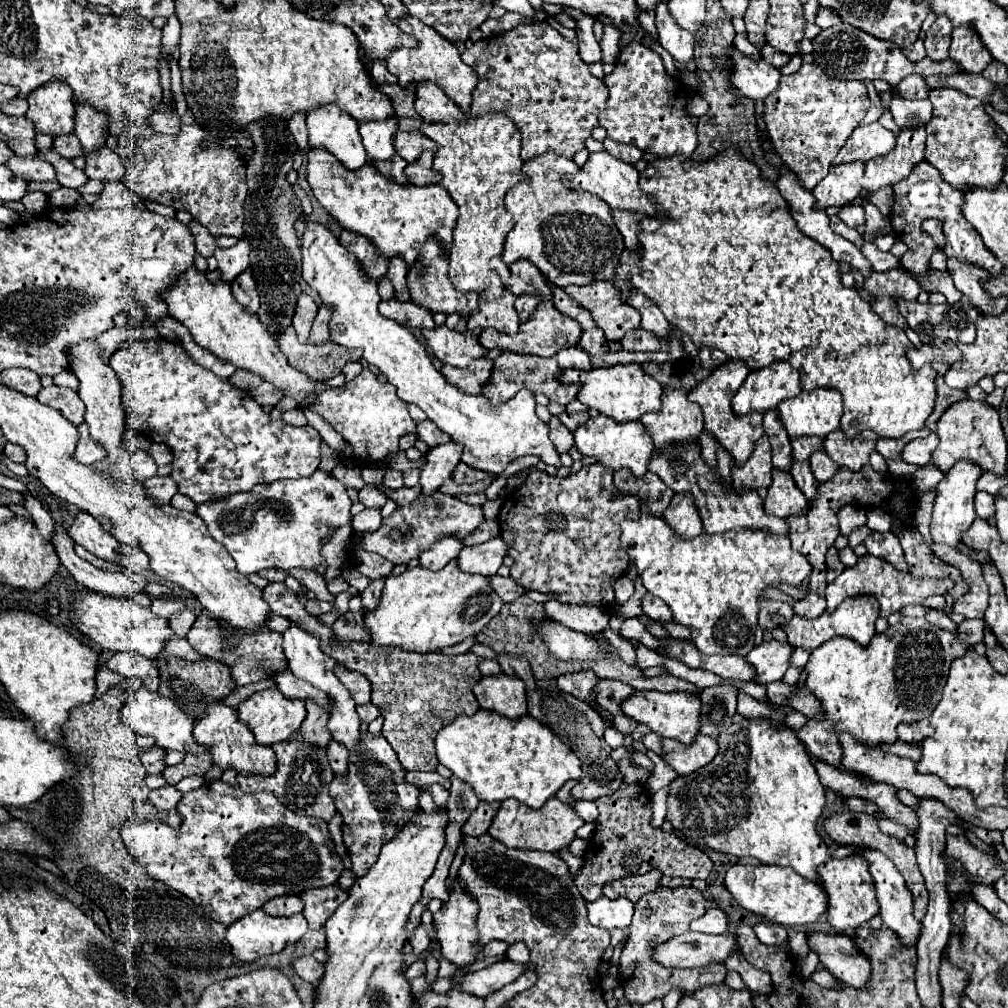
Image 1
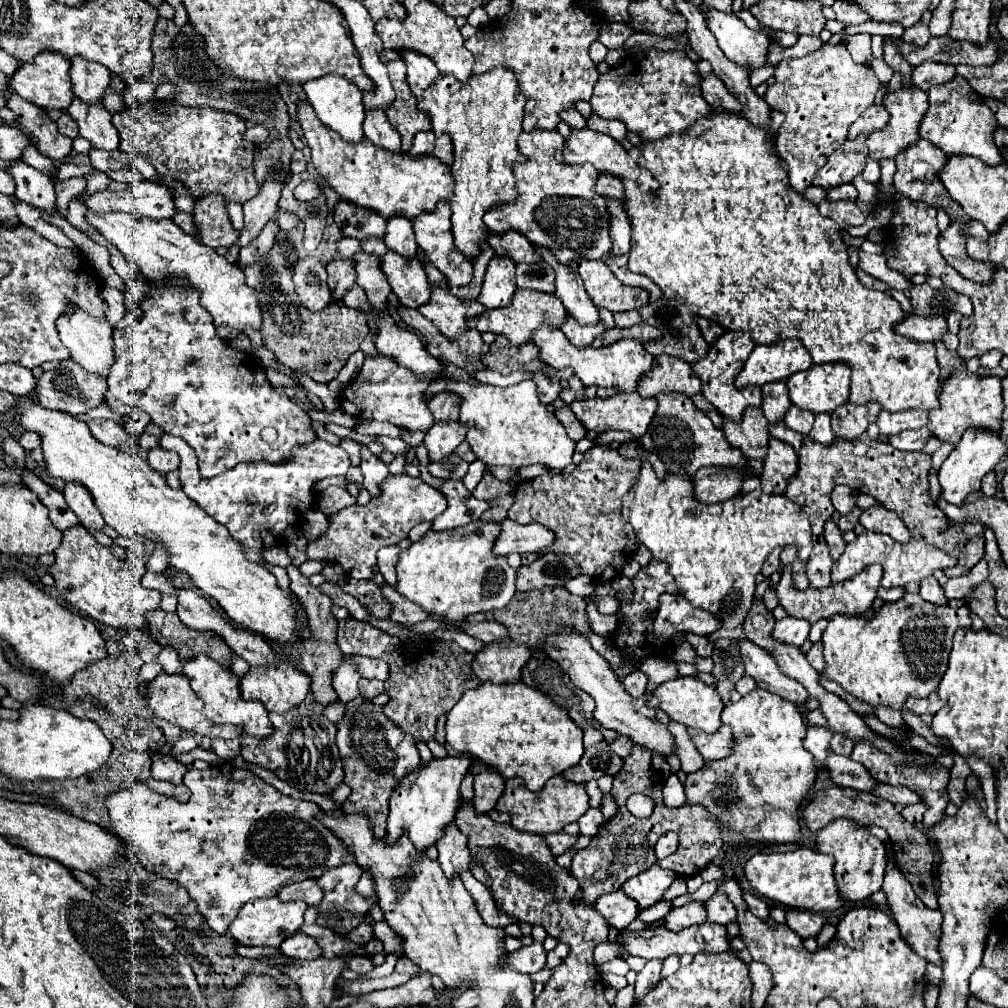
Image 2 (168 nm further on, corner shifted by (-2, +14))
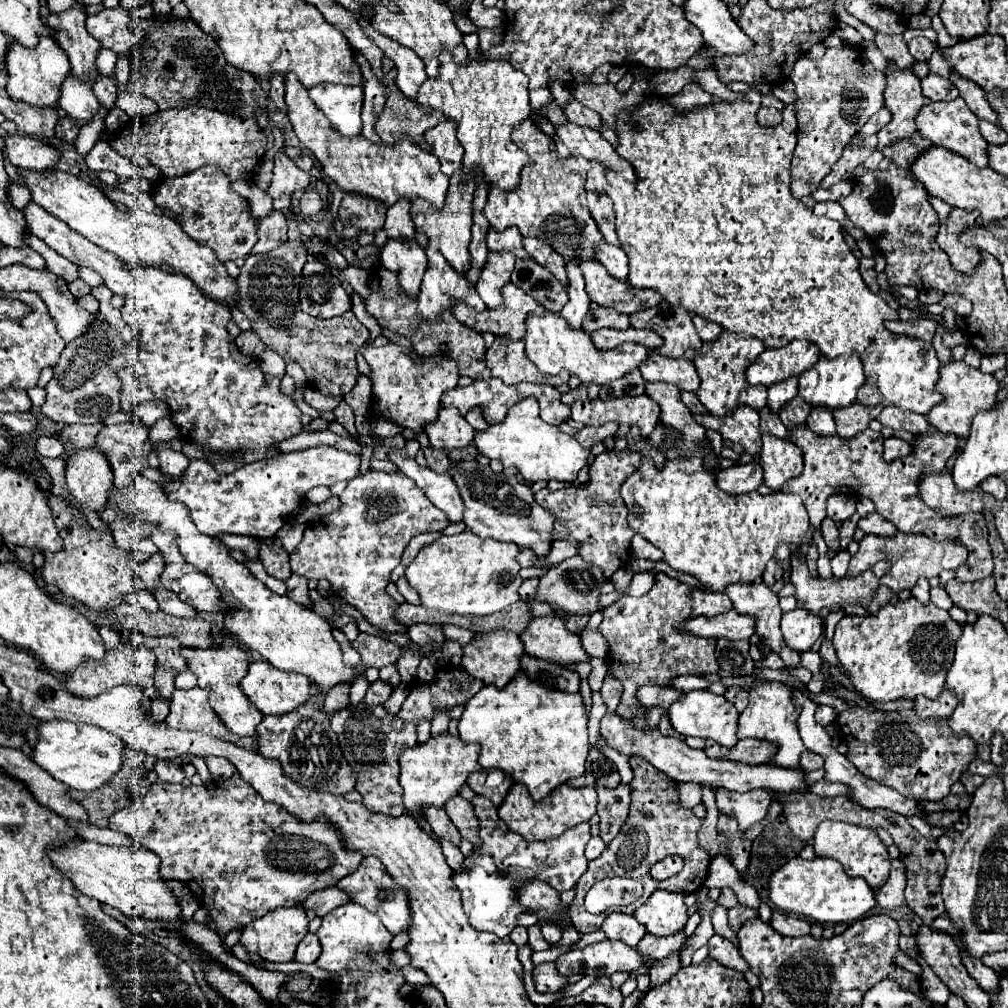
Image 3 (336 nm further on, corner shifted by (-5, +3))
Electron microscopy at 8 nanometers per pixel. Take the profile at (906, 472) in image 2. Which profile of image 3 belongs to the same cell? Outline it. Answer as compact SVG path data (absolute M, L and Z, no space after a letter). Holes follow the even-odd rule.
M803 424L791 430L789 440L797 444L799 448L803 448L805 466L803 466L801 476L783 484L781 490L799 494L803 498L803 504L809 512L813 528L819 528L821 520L825 518L825 500L829 496L859 492L861 496L871 498L877 506L877 512L889 522L893 522L903 532L925 534L925 536L931 536L933 540L949 540L949 538L959 540L969 552L963 580L975 582L975 580L983 580L993 574L993 558L991 558L991 548L987 542L987 526L985 526L983 514L969 512L969 514L959 514L959 516L943 516L941 512L929 508L919 496L919 488L917 488L919 476L927 472L939 472L945 468L949 456L957 448L955 434L945 434L931 426L926 433L917 434L911 454L897 458L891 464L883 460L883 434L873 432L871 428L861 430L853 438L841 440L837 434L819 436Z

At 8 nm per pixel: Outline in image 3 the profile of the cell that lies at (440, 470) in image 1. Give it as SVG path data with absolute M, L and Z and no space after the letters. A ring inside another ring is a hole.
M441 408L437 414L437 420L427 424L425 432L427 432L429 442L435 450L465 448L471 444L471 440L475 436L475 430L459 414L457 408Z

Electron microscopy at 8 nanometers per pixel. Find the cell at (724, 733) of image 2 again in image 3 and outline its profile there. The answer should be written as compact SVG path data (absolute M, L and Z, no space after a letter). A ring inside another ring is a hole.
M707 740L705 746L707 756L711 758L723 758L723 760L739 760L743 764L767 764L773 760L777 746L767 740L739 740L735 748L725 748L713 740Z

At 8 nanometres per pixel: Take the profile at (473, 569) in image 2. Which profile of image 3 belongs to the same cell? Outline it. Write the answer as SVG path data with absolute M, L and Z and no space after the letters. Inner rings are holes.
M469 528L455 536L441 536L431 546L425 546L419 556L407 566L407 580L409 584L419 592L421 606L453 612L453 614L473 614L473 616L487 616L501 612L503 608L519 602L519 586L521 586L521 564L515 560L519 554L519 548L513 542L501 542L493 538L479 538Z

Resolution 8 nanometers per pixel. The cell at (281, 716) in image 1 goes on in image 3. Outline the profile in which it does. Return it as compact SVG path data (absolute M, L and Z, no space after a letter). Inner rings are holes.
M257 660L249 664L249 670L245 674L245 678L241 680L241 690L247 694L247 698L263 712L263 714L287 714L293 708L301 706L307 698L309 698L309 690L311 690L311 682L307 680L307 676L297 674L297 672L285 672L275 668L273 664L269 664L267 660Z

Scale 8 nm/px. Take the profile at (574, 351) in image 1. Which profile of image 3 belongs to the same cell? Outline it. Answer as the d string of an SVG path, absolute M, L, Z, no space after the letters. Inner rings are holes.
M567 260L567 292L569 292L569 302L565 304L565 308L561 310L561 316L575 328L581 330L581 322L583 316L589 312L589 296L585 292L585 282L583 282L583 274L579 268L577 260Z

